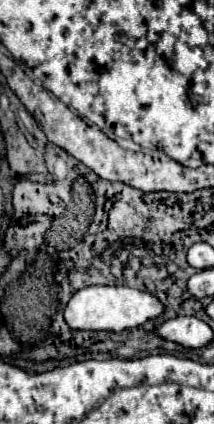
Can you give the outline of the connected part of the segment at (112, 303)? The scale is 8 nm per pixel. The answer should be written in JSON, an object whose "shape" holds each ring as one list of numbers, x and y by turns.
{"shape":[[87,286,77,290,67,308,65,308,65,322,73,330,113,330,121,332,125,328,135,328,151,318,157,318,163,312,161,302,141,290,129,286]]}

